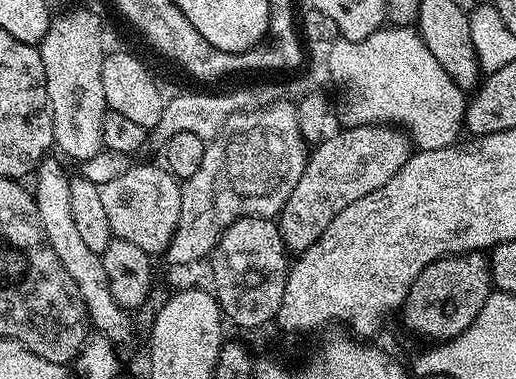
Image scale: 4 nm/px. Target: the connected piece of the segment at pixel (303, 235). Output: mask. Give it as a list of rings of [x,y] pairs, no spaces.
[[[385,124],[347,126],[314,145],[307,158],[305,174],[301,174],[301,182],[297,182],[293,194],[289,194],[289,202],[285,202],[277,217],[279,233],[283,235],[288,253],[298,254],[313,246],[345,206],[385,186],[412,154],[410,136],[398,126]]]

